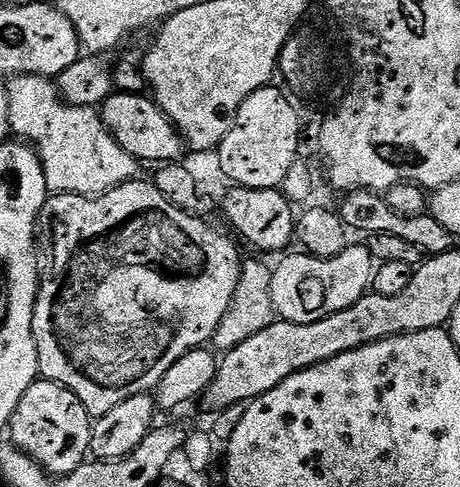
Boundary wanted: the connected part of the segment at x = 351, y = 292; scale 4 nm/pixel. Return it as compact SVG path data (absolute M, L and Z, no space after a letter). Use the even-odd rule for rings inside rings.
M348 244L347 249L336 257L313 257L298 252L292 257L284 256L284 261L279 266L276 264L271 274L273 307L282 320L298 325L317 323L329 315L345 311L345 307L353 307L357 299L368 292L373 262L366 244Z

